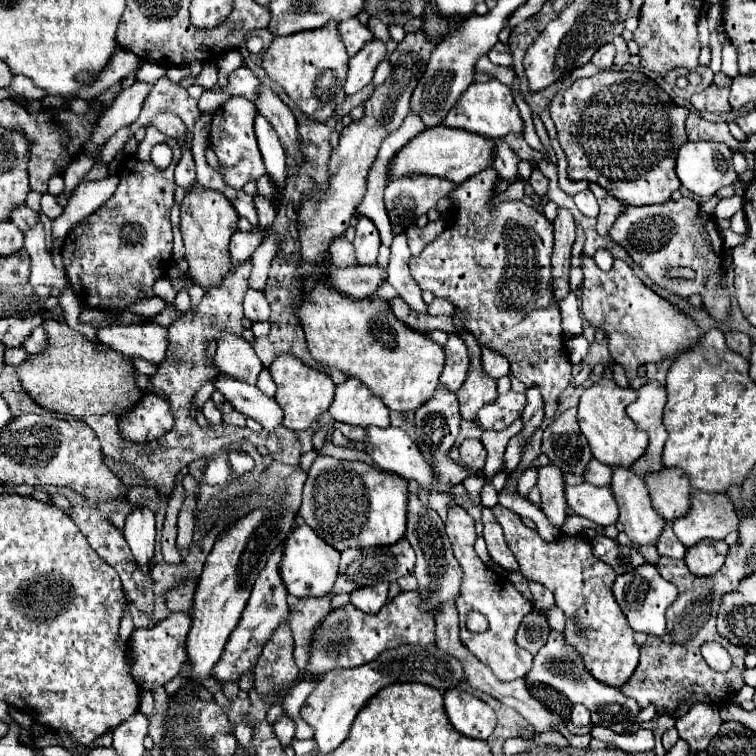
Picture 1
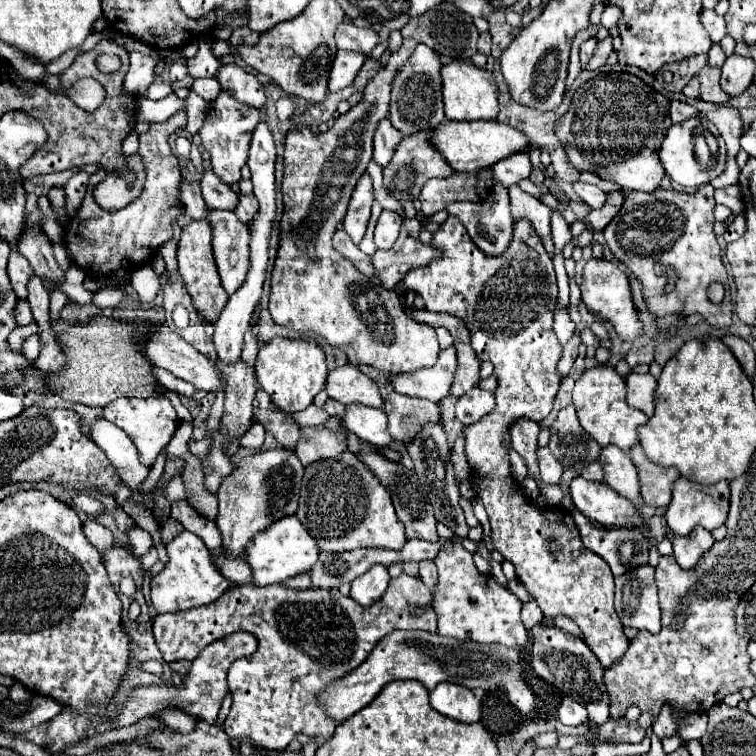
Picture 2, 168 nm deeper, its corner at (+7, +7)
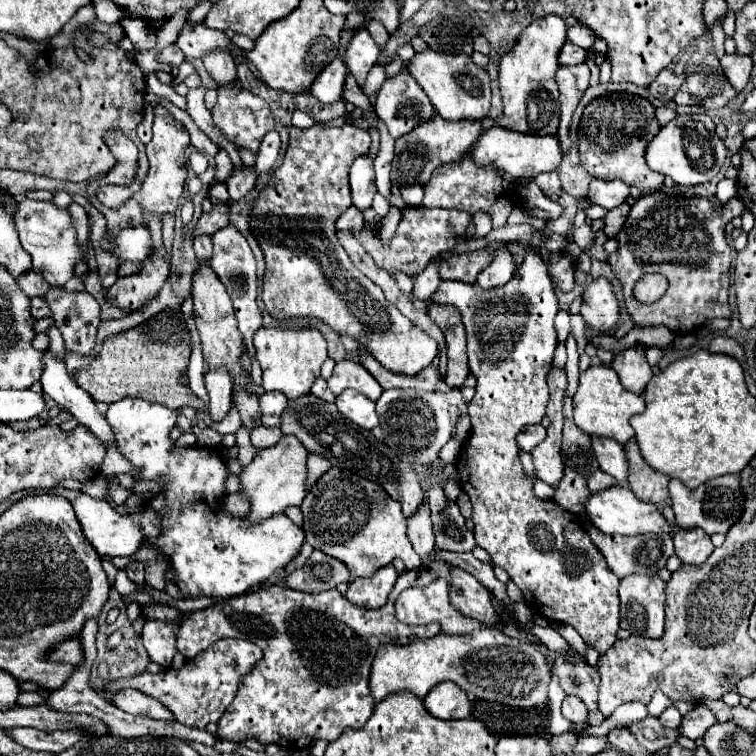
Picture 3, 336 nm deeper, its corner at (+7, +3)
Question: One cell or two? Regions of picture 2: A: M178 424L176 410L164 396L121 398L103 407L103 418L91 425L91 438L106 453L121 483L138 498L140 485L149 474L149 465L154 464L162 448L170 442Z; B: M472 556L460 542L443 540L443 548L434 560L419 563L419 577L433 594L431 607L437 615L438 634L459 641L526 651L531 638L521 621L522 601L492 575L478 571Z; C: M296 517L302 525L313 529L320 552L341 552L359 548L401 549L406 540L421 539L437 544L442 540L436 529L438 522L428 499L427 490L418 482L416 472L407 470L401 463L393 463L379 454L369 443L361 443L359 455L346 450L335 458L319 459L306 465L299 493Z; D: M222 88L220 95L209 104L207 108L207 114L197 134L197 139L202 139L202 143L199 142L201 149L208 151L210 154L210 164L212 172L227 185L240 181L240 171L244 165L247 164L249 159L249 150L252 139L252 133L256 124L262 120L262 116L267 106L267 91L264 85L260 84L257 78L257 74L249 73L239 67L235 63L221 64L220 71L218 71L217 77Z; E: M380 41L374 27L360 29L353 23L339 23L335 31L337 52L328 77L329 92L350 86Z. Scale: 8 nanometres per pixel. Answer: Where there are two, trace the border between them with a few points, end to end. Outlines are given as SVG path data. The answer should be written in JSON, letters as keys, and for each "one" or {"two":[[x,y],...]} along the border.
{"A":{"two":[[102,418],[115,424],[130,439],[139,459],[148,465]]},"B":{"two":[[434,560],[433,563],[437,573],[434,594]]},"C":{"two":[[359,455],[358,458],[389,494],[395,514],[401,522],[407,539]]},"D":{"two":[[222,91],[229,92],[237,100],[243,104],[251,105],[262,114]]},"E":{"two":[[337,50],[360,51],[368,56]]}}

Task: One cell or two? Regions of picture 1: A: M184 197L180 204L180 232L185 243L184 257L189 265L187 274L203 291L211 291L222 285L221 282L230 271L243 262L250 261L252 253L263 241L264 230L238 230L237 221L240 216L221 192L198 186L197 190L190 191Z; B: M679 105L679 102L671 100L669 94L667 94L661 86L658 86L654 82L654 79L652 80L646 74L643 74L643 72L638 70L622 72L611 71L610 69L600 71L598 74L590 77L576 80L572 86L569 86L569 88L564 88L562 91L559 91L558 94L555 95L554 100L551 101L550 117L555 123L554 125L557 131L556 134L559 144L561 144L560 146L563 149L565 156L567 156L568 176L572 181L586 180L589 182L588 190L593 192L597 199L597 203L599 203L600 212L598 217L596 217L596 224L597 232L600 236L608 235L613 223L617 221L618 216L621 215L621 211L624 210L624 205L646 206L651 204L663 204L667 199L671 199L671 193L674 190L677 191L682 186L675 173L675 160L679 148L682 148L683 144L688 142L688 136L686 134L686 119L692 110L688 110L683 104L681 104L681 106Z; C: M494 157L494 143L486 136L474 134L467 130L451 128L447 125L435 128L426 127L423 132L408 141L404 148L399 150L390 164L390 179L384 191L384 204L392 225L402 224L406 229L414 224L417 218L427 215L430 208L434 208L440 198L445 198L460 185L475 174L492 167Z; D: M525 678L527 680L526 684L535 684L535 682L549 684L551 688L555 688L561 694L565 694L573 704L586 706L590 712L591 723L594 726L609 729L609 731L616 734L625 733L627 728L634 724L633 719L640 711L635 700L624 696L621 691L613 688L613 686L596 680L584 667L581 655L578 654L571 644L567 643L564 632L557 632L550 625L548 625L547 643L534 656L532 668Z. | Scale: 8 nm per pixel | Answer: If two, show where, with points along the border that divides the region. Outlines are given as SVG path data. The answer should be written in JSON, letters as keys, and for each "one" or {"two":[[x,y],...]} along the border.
{"A":{"two":[[237,230],[232,234],[228,246],[231,270]]},"B":{"two":[[589,183],[597,183],[624,204]]},"C":{"two":[[390,179],[400,175],[427,174],[450,179],[455,185]]},"D":"one"}

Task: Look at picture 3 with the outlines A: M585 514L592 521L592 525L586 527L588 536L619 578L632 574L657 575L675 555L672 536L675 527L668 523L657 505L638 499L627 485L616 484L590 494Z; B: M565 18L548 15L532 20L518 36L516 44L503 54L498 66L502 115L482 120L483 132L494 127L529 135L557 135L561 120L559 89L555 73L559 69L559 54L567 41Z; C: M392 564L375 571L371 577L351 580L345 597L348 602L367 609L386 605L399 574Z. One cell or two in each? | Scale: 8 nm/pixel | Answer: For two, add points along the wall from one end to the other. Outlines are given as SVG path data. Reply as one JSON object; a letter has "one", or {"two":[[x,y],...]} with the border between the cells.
{"A":{"two":[[592,526],[607,534],[671,534]]},"B":"one","C":"one"}

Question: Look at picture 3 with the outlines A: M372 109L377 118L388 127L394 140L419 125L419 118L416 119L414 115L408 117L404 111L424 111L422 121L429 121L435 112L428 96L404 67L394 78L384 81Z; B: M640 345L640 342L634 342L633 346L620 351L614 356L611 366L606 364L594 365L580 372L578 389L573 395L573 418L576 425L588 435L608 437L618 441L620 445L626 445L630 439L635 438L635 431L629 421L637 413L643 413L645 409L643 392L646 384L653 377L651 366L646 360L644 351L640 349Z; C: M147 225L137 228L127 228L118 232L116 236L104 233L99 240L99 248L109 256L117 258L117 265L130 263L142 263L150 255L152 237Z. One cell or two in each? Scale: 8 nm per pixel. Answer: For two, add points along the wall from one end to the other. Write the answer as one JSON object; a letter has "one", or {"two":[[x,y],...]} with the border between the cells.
{"A":"one","B":{"two":[[611,366],[624,387],[629,391],[642,394]]},"C":"one"}

